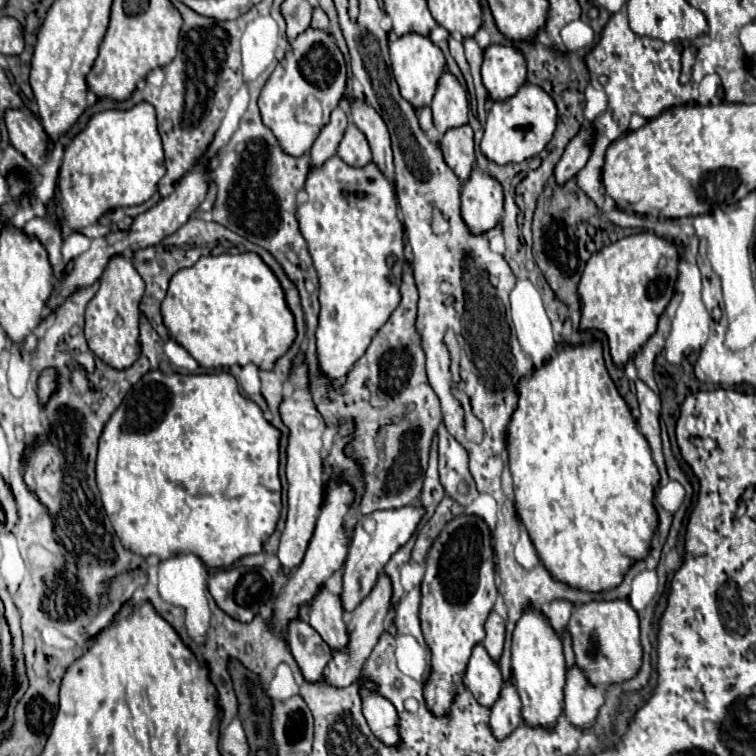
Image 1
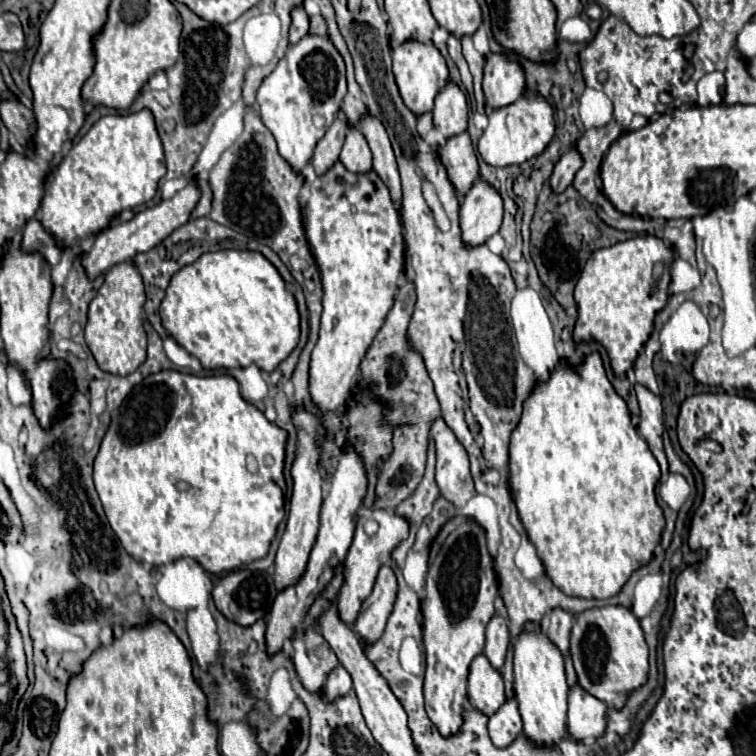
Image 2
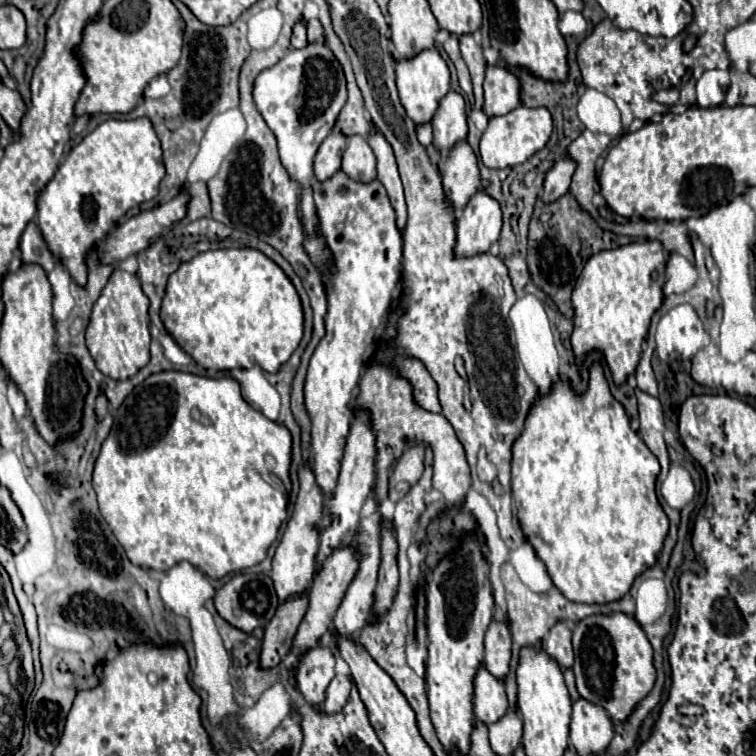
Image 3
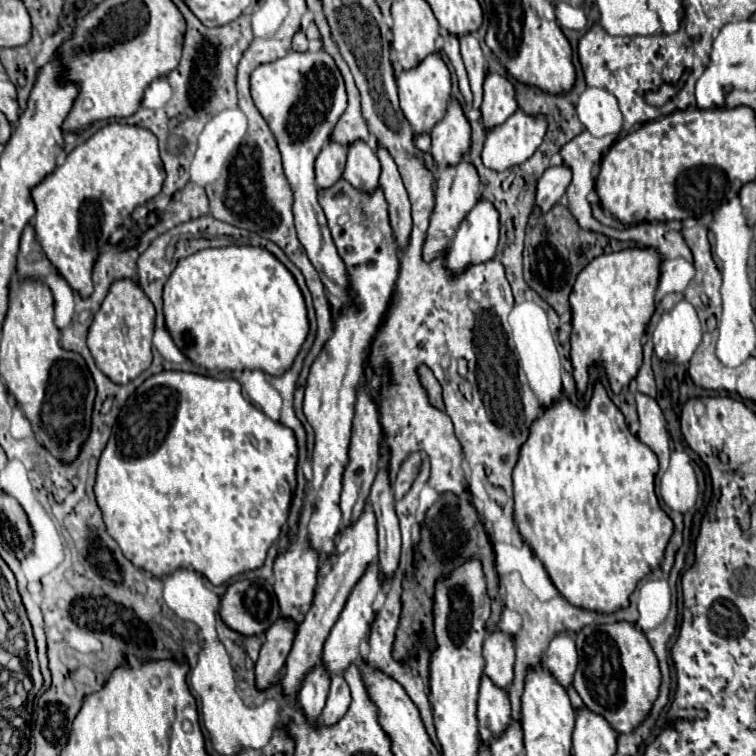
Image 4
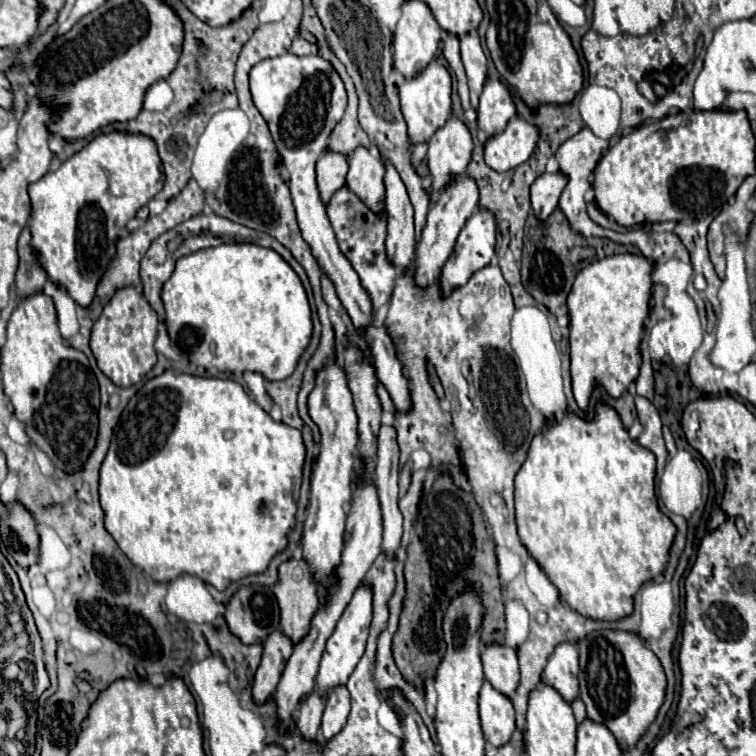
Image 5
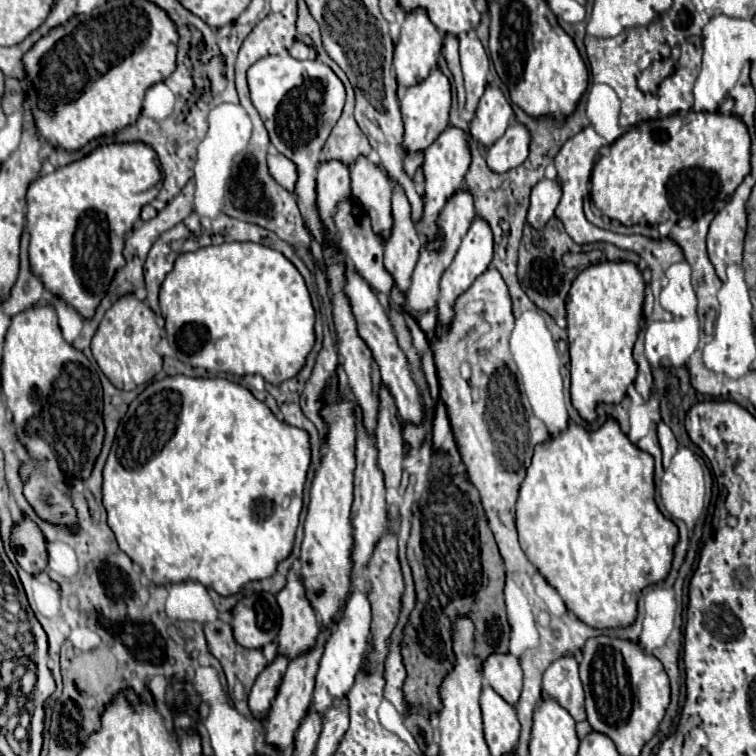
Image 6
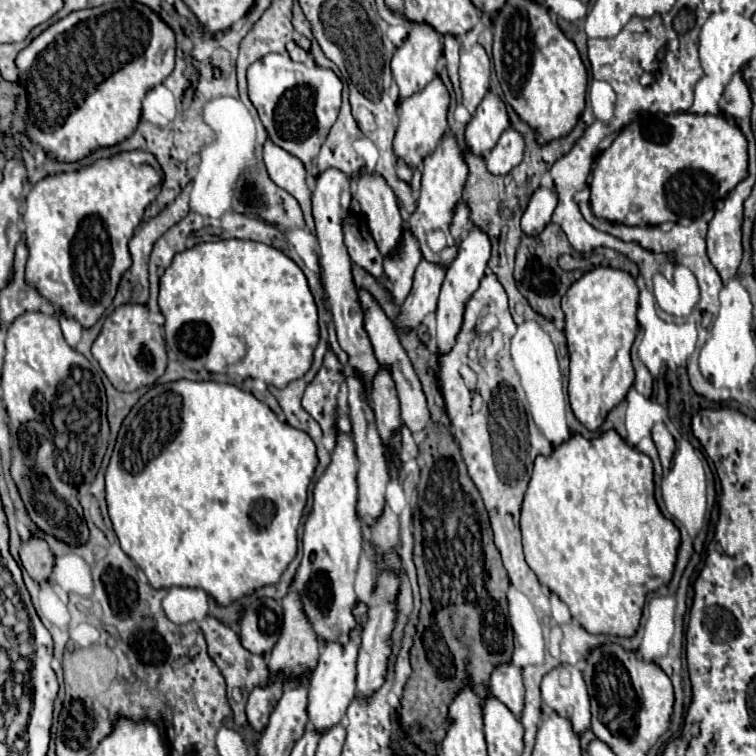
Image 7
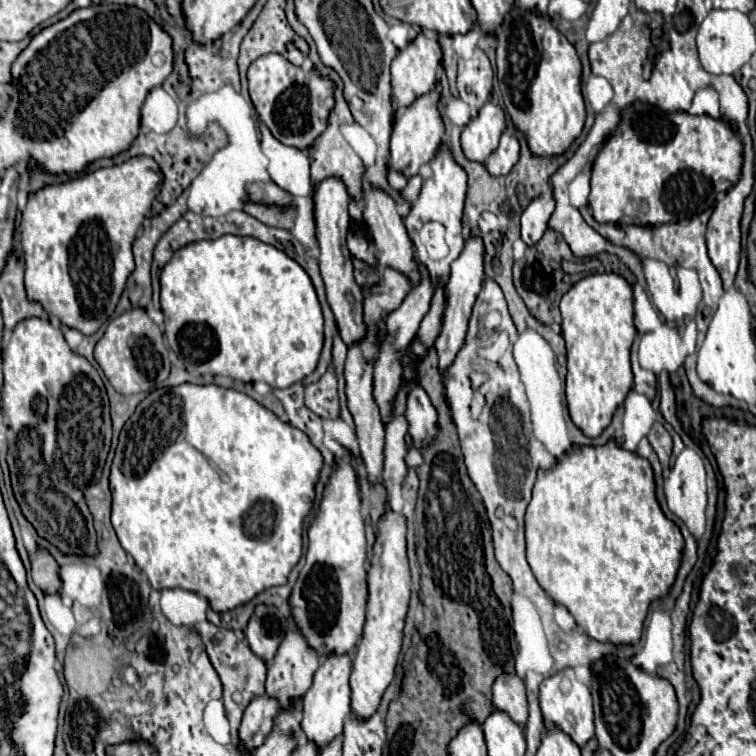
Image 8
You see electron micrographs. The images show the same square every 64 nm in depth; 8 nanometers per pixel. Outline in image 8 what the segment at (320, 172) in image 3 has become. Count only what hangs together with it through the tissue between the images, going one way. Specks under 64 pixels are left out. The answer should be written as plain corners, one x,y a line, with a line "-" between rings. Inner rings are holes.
336,176
324,178
316,188
314,188
314,218
316,218
316,236
318,236
318,246
320,246
320,272
322,272
322,280
326,286
326,298
328,304
334,312
336,318
336,326
340,332
340,338
344,340
344,344
354,346
358,342
362,342
368,334
368,328
364,326
364,314
362,314
362,290
358,288
358,284
354,282
352,276
352,256
346,248
346,232
350,226
350,216
348,216
348,190
344,186
344,182

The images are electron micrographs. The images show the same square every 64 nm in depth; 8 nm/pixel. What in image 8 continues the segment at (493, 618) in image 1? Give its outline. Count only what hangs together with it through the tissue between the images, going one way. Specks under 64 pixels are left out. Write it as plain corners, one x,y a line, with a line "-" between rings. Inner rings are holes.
516,672
500,674
494,680
492,692
494,692
494,700
492,700
494,706
498,710
508,712
508,716
514,722
524,726
528,718
528,704
526,704
526,690
524,690
522,678

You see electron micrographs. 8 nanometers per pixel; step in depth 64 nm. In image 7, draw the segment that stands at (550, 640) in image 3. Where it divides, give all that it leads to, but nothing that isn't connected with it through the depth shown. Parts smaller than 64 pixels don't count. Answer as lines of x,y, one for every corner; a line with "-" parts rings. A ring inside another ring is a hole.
560,664
542,678
542,708
570,718
576,734
590,728
590,698
576,666

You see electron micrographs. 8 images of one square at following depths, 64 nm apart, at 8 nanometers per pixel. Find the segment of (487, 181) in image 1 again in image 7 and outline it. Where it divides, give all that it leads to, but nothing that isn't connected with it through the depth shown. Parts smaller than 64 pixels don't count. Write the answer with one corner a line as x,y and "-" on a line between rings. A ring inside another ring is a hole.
472,226
468,236
462,240
460,248
458,248
458,256
452,260
452,264
446,270
446,278
442,282
442,290
440,290
440,298
438,298
438,310
436,310
436,320
438,320
438,350
444,354
452,348
452,342
456,338
456,330
460,330
460,322
462,322
462,312
464,312
464,302
468,302
468,298
472,296
472,292
476,292
480,278
486,274
486,264
490,260
490,238
488,234
480,228
480,226

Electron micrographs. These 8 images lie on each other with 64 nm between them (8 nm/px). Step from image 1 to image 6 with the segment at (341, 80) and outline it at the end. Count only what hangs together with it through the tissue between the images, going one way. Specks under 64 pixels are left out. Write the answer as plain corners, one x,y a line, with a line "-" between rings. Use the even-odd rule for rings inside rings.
284,54
260,58
248,70
248,86
252,104
264,120
272,146
296,164
298,180
294,194
308,234
322,246
322,250
330,246
336,248
336,244
330,242
330,234
322,224
316,204
316,166
320,162
324,142
342,114
346,100
344,84
328,64
320,60
296,60
290,54
-
346,260
346,270
344,270
342,292
344,292
344,296
350,302
350,308
352,308
352,314
356,318
356,326
358,326
360,338
368,344
368,348
372,350
372,358
380,366
382,382
390,390
390,394
392,394
392,398
396,402
400,418
406,420
406,422
418,424
422,420
422,396
420,396
418,386
412,380
412,374
410,374
410,368
408,368
408,360
406,360
404,352
400,350
400,346
396,342
396,334
392,330
392,324
390,324
382,304
378,302
376,294
370,290
370,286
364,282
364,278
360,278
360,274
354,270
352,262
348,262
348,260

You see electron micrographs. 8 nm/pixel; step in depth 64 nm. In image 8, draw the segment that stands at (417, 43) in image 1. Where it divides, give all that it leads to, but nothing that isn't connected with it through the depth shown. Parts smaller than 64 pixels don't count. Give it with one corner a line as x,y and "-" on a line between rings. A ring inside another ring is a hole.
434,86
428,94
422,94
410,106
400,110
400,116
398,116
398,122
394,126
392,140
390,140
390,166
404,172
408,178
418,174
418,168
422,164
428,164
442,144
444,120
438,108
440,98
442,98
440,88

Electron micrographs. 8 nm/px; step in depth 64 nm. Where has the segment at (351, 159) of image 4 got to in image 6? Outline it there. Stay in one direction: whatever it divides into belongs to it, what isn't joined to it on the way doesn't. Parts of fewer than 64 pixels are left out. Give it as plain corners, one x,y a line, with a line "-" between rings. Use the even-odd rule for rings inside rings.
358,156
350,164
350,180
352,180
352,196
372,218
372,226
376,232
388,238
388,230
392,228
390,214
390,194
392,184
388,174
372,164
366,156

